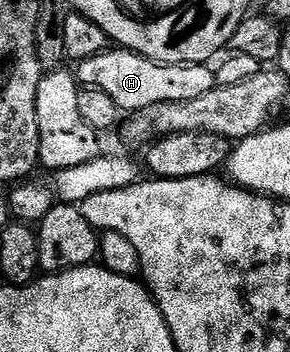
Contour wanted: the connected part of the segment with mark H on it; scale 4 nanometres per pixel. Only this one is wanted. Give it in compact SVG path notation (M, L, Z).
M110 49L76 64L75 78L81 87L103 89L122 113L136 113L151 105L195 101L217 86L217 72L204 63L157 63L136 51Z

